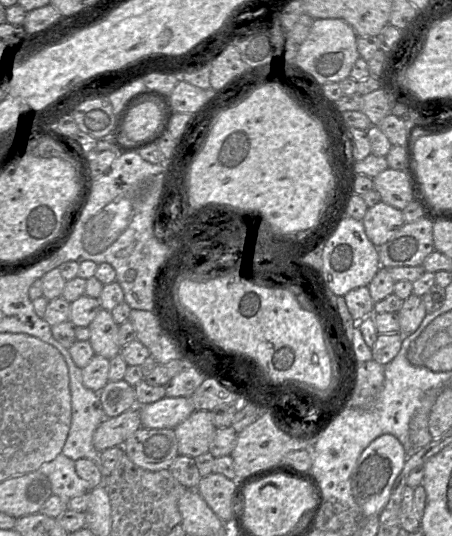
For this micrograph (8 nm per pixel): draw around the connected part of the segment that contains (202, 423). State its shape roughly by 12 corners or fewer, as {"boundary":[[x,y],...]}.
{"boundary":[[195,410],[174,428],[179,455],[209,452],[211,412]]}

